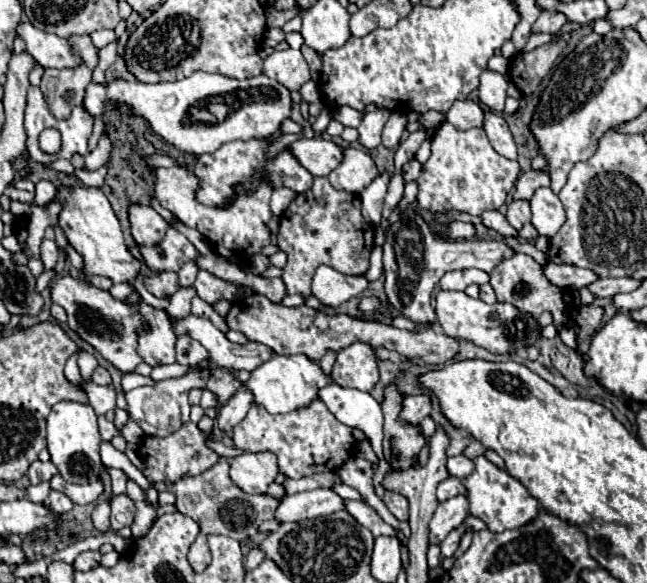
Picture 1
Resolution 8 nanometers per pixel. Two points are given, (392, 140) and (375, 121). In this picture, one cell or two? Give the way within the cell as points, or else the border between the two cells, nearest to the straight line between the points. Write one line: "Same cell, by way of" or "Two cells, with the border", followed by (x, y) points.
Two cells, with the border (382, 144), (382, 132), (385, 128), (385, 123), (389, 120), (389, 117), (392, 115), (392, 112)

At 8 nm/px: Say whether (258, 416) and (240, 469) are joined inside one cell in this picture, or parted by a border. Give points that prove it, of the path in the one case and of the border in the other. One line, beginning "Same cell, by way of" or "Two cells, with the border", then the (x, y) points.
Two cells, with the border (242, 452), (258, 453), (263, 451), (270, 451), (271, 453), (274, 453), (278, 459), (278, 470), (280, 472)

